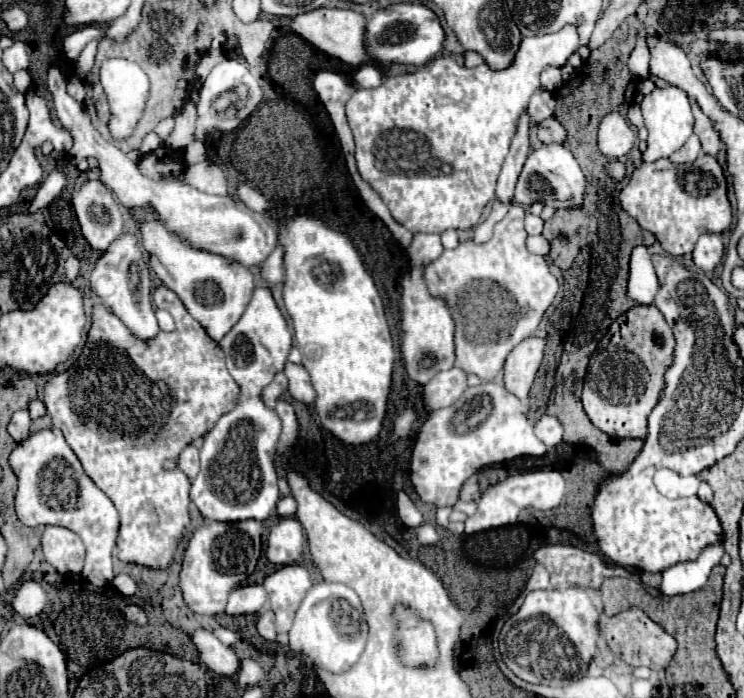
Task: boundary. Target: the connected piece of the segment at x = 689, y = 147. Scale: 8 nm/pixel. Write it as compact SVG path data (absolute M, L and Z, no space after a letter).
M691 135L691 139L677 151L673 153L669 159L673 163L693 163L701 153L701 143L699 143L699 137L697 135Z

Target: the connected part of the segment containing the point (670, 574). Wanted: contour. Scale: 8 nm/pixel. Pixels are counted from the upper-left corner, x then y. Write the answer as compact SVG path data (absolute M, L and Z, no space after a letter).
M711 545L707 547L701 557L695 563L677 563L669 569L665 569L663 581L661 581L661 593L663 595L683 595L701 589L707 583L707 577L715 565L719 565L725 549L723 545Z

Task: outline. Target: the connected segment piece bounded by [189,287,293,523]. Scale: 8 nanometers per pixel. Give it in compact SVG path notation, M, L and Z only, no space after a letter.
M269 287L255 289L243 317L219 341L219 347L227 357L227 369L239 383L241 395L235 409L221 415L215 427L205 435L201 447L201 471L191 483L189 497L197 505L201 515L209 521L263 521L273 513L279 501L275 455L281 421L275 411L263 405L261 391L273 381L279 371L283 371L291 341L293 339L289 325L279 311Z

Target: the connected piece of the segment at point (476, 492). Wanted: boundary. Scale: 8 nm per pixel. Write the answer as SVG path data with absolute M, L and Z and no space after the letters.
M473 475L473 477L463 485L463 489L461 489L461 499L463 499L463 501L477 501L479 495L481 495L481 489L479 489L479 485L477 485L477 475Z

